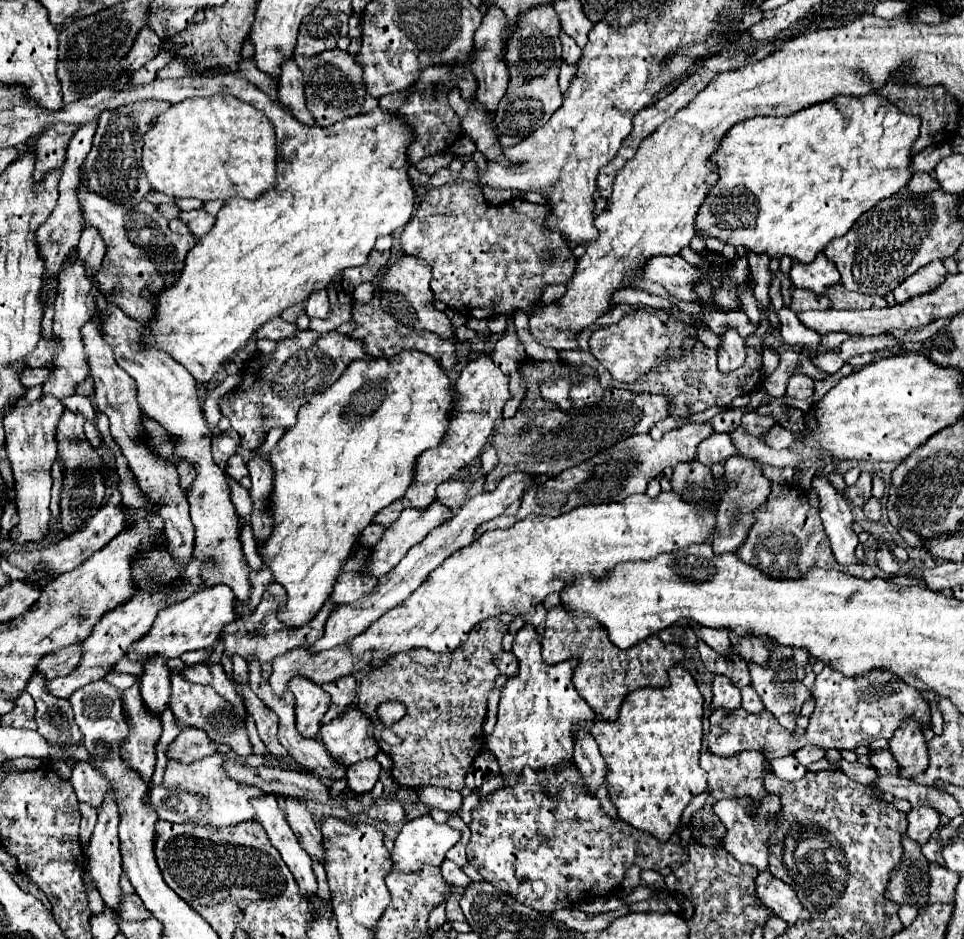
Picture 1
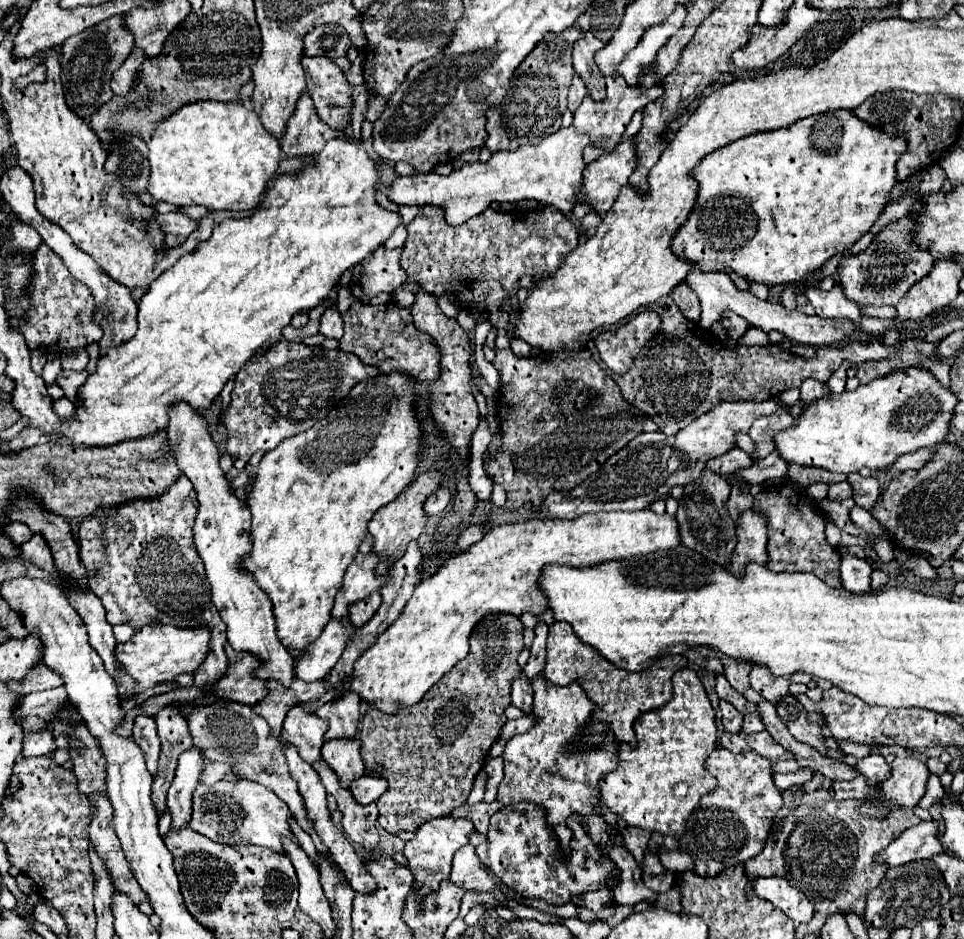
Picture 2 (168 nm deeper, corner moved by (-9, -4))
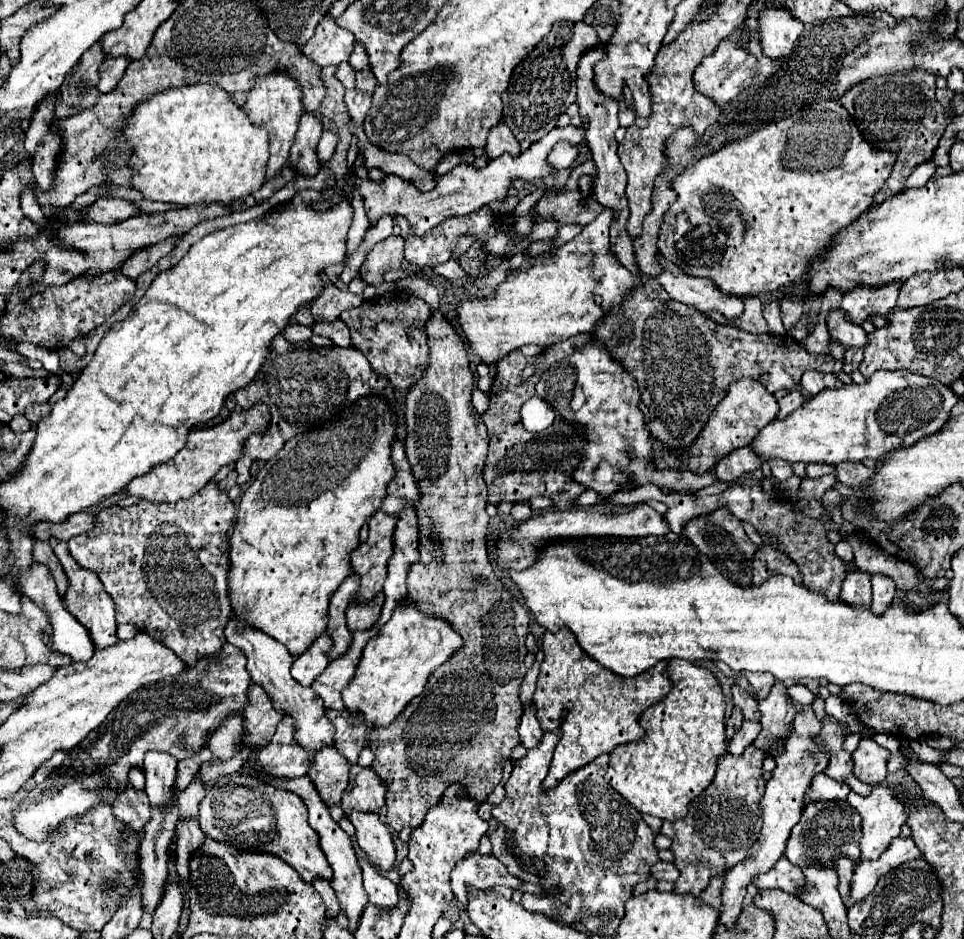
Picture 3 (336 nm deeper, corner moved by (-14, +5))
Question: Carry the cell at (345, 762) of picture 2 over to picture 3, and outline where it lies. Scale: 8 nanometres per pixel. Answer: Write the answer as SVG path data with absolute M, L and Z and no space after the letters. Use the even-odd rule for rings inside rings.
M325 747L313 757L307 777L317 787L317 793L319 797L323 797L325 805L331 807L341 801L341 795L347 789L347 773L349 763L345 761L345 757L335 747Z

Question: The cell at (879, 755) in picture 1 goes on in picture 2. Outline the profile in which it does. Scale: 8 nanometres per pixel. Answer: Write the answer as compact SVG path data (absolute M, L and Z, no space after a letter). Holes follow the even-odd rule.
M868 756L858 760L856 770L870 778L868 782L882 782L884 778L890 778L890 764L884 760L884 756Z

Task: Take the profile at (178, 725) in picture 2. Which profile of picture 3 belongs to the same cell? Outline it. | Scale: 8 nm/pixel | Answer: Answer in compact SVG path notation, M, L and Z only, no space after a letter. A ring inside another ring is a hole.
M175 789L173 805L169 805L167 811L163 811L159 807L151 809L153 817L145 827L141 849L139 849L139 855L141 855L139 869L143 869L143 911L149 911L149 913L155 913L159 901L163 899L163 889L165 889L165 881L167 881L167 859L169 859L167 849L169 849L171 839L175 837L175 825L177 825L177 797L179 797L179 791Z

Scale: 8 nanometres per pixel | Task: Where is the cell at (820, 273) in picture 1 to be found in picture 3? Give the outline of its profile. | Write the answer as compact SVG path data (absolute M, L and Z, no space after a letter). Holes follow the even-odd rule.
M841 309L829 313L827 329L829 329L831 341L843 345L845 349L859 349L859 347L865 349L867 347L867 333L863 331L863 327L847 321L847 315Z

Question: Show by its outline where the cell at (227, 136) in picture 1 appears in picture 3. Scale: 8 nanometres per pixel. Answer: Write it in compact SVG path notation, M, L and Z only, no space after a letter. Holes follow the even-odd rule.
M191 85L167 89L163 93L151 95L147 101L135 105L133 115L121 127L121 137L117 137L117 151L121 149L123 137L131 147L133 157L133 179L131 187L137 189L149 201L173 203L177 207L189 207L199 203L233 203L245 195L261 189L265 179L265 167L269 157L269 137L267 131L249 121L243 109L237 109L231 95L215 85Z

